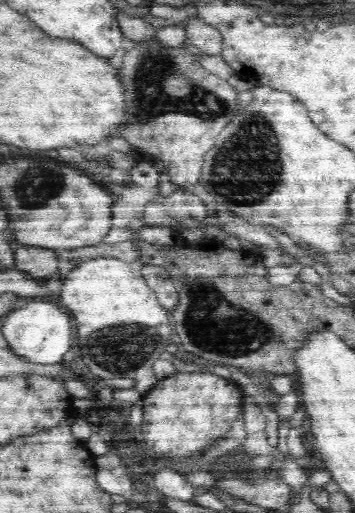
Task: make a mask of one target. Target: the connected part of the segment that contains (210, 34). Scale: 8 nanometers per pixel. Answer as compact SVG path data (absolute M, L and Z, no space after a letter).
M200 16L192 17L186 21L186 40L200 48L203 53L218 56L223 49L223 38L220 31L211 24L206 23Z

